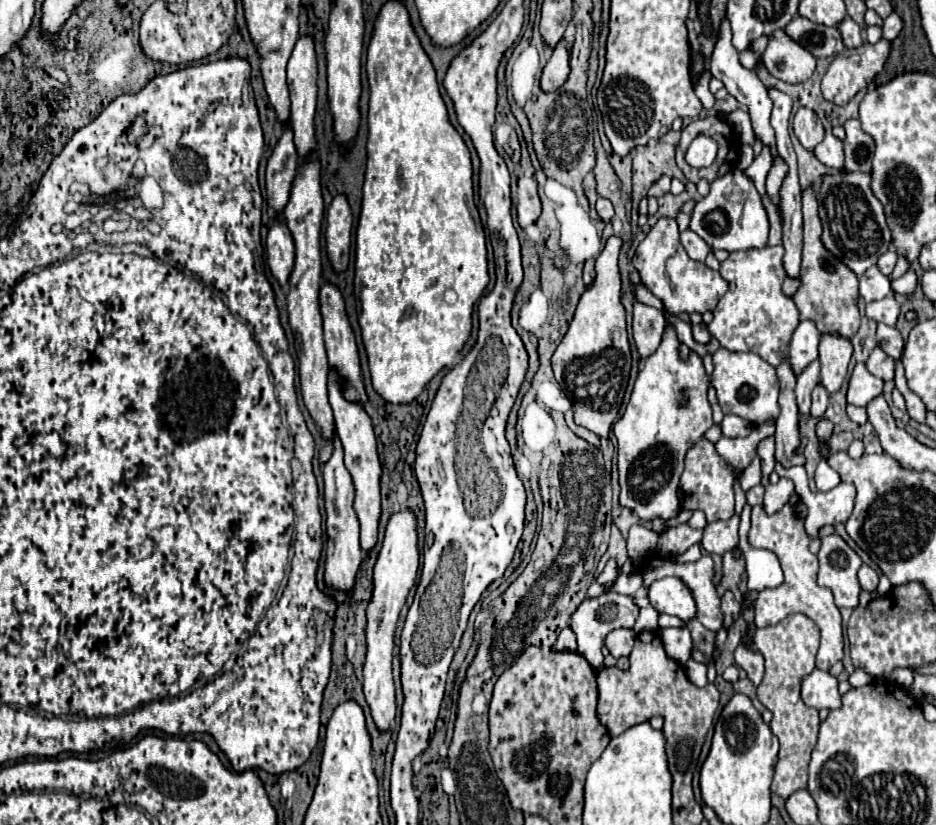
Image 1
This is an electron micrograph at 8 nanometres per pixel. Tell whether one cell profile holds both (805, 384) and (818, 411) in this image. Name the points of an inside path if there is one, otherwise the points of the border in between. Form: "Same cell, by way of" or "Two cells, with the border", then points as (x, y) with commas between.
Two cells, with the border (808, 415), (809, 410), (811, 409), (811, 396), (813, 390), (819, 384), (821, 384)

